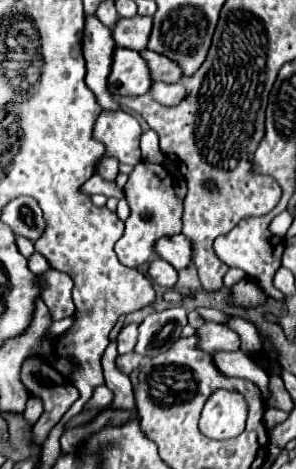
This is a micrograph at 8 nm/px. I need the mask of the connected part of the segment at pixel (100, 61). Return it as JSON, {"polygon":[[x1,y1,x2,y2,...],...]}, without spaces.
{"polygon":[[87,17,85,23,85,37,83,37,83,57,87,61,87,75,85,83,95,93,97,103,107,111,119,111,119,103,113,101,113,95,109,91,109,73,113,63,113,51,115,41,111,37,111,31,97,19]]}

